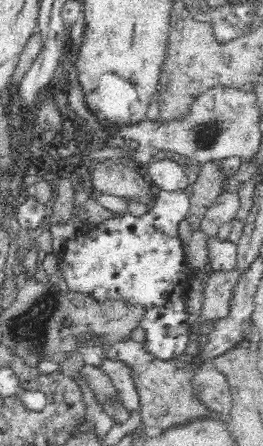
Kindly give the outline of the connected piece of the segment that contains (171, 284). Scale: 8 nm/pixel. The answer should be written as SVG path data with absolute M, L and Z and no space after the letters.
M184 188L174 191L160 190L153 208L142 216L122 213L110 217L92 228L86 225L63 247L60 257L60 272L67 288L72 292L92 294L97 302L108 299L126 299L130 304L146 308L141 327L145 331L145 347L154 358L170 359L184 354L190 337L189 311L186 295L192 276L188 267L182 242L178 238L178 223L189 213L191 196Z

